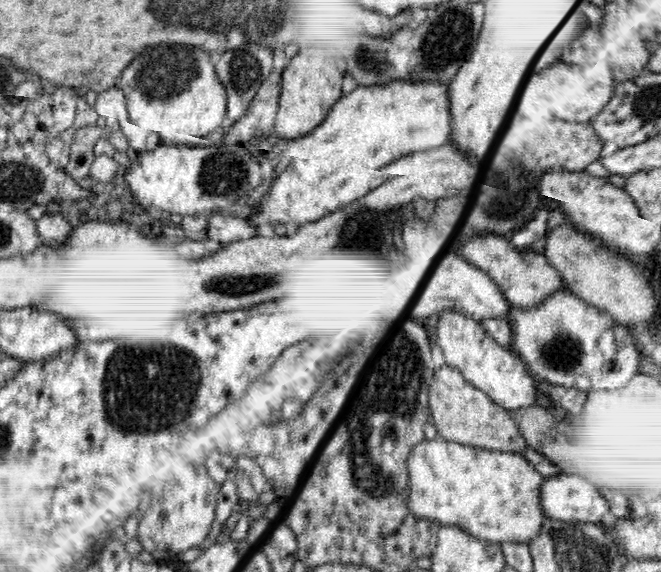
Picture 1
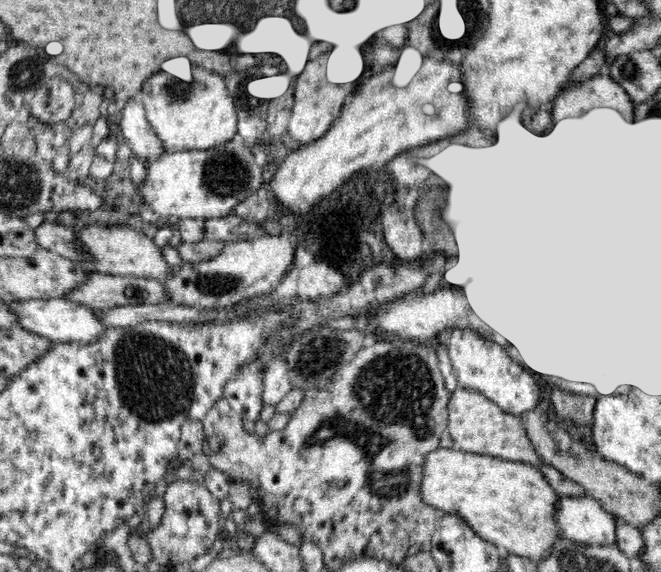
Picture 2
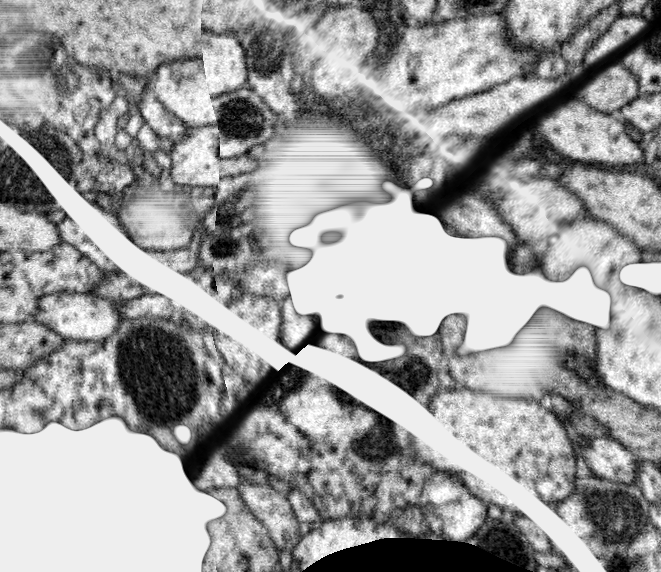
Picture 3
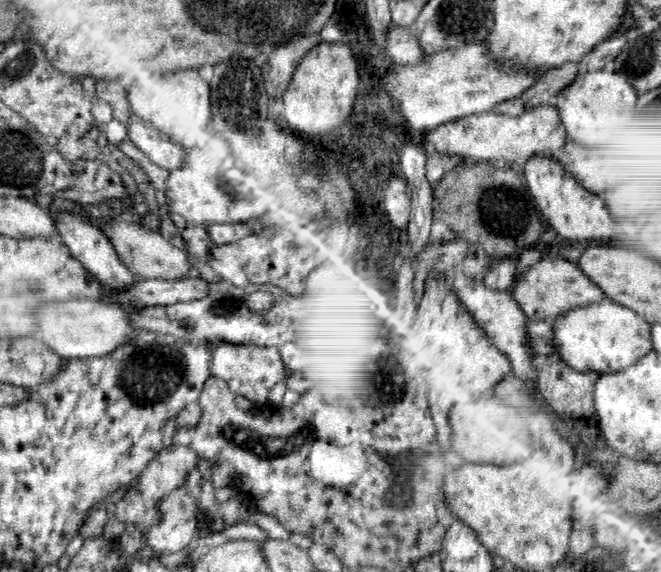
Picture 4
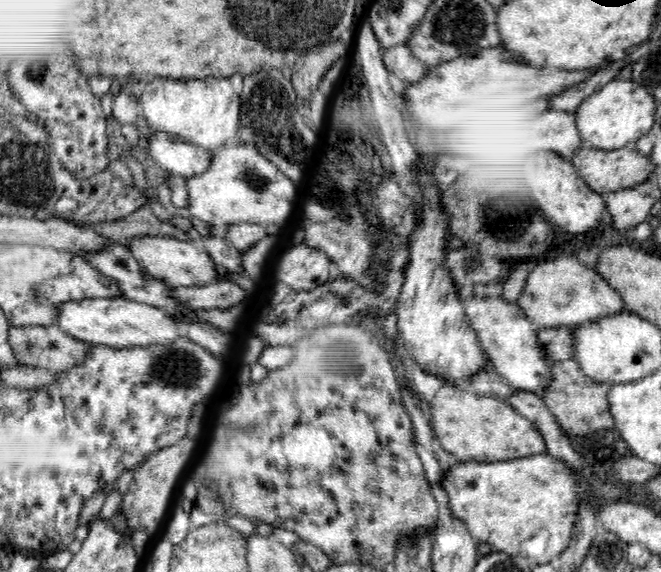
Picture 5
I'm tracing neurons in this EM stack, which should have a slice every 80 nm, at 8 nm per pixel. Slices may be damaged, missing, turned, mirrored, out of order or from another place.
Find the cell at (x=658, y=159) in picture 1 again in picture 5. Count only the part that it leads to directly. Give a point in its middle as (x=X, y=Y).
(x=631, y=206)

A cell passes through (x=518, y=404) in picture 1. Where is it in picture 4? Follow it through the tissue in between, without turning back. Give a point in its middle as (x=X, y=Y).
(x=456, y=353)

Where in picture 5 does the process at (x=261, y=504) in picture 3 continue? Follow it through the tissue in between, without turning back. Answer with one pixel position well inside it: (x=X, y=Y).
(x=274, y=570)

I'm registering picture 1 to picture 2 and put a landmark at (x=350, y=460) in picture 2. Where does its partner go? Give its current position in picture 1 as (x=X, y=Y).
(x=338, y=446)

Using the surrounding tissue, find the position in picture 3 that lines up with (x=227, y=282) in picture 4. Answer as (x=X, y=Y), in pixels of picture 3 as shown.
(x=229, y=217)

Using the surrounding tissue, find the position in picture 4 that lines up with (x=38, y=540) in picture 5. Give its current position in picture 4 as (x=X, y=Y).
(x=30, y=551)

